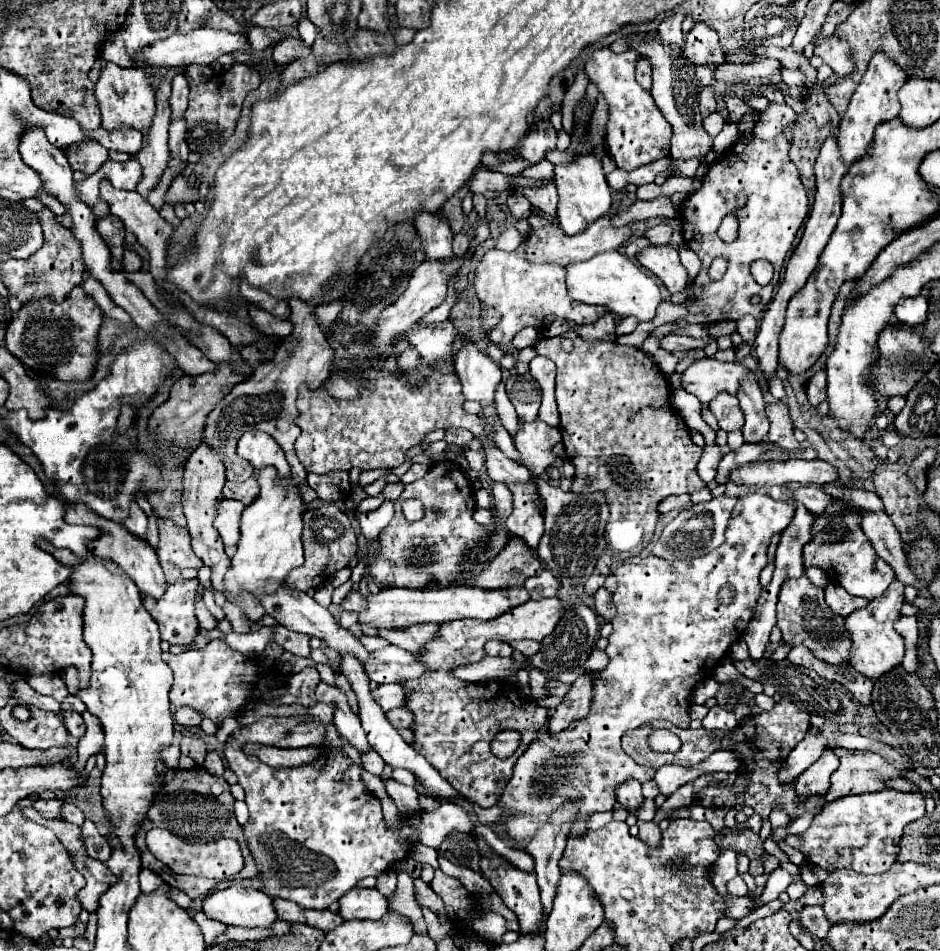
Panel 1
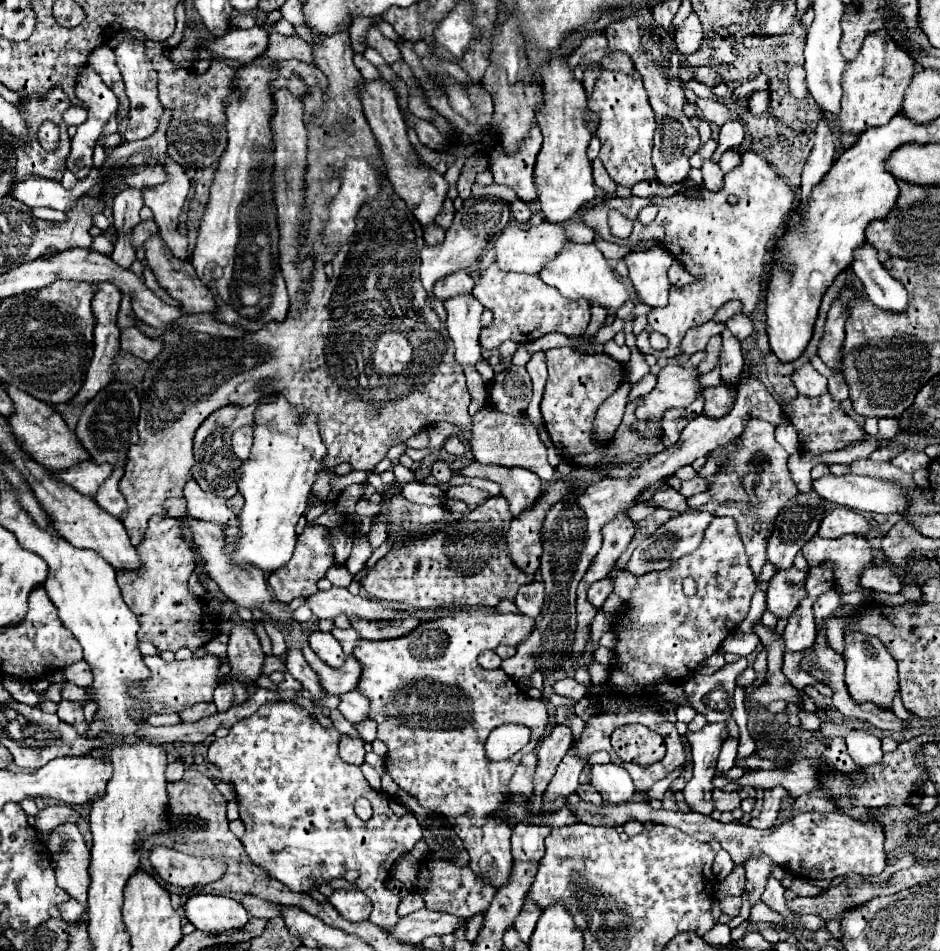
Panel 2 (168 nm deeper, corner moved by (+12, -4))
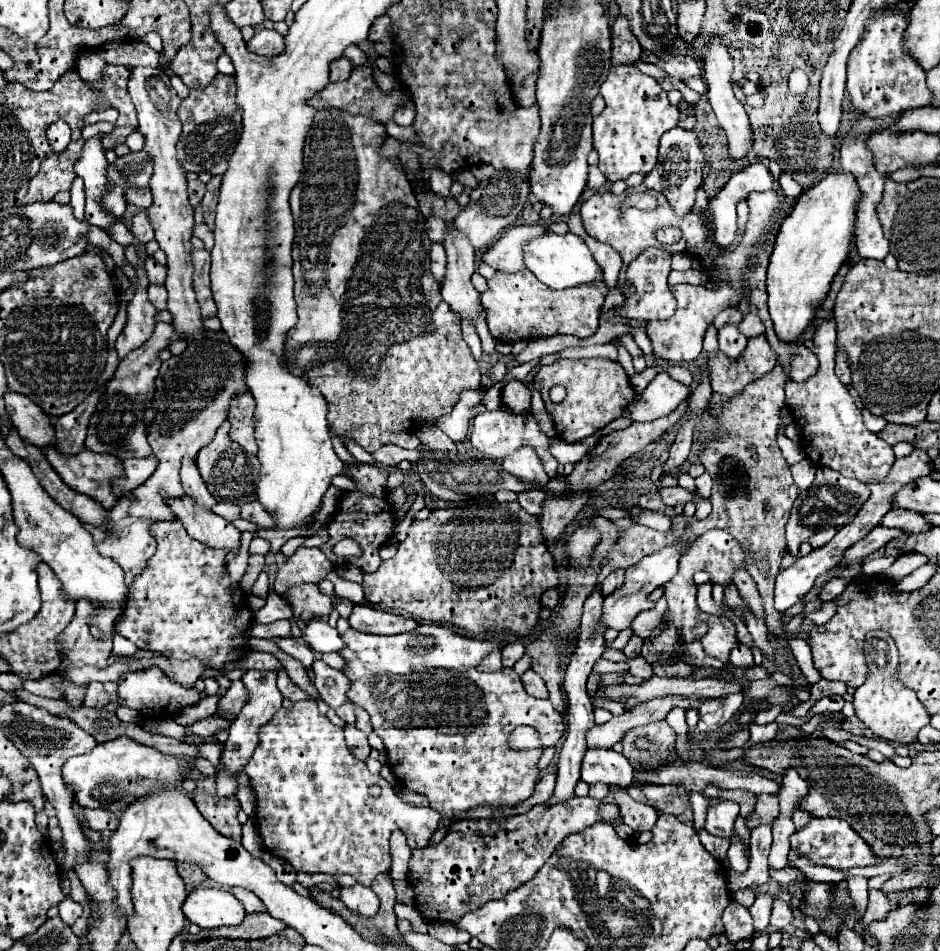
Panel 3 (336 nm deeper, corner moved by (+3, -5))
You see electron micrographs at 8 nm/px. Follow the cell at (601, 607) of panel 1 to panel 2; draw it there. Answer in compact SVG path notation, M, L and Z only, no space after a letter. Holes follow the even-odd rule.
M608 576L608 578L604 578L604 580L598 580L598 582L594 582L592 586L590 586L590 590L588 590L588 600L596 606L596 608L602 608L602 604L604 604L604 600L612 594L612 578Z

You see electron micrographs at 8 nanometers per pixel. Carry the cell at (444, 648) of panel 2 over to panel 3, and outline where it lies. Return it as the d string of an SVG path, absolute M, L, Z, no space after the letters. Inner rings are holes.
M421 623L415 631L399 633L399 635L369 635L369 633L361 633L361 631L349 629L347 633L341 635L341 639L347 643L347 647L341 651L341 655L347 659L347 667L343 671L349 673L349 679L353 681L353 685L349 689L349 699L355 705L359 705L361 709L365 709L369 713L375 733L385 743L387 763L389 763L393 775L399 779L401 785L405 785L411 791L417 791L417 793L425 795L429 799L429 803L431 803L431 809L435 809L441 817L449 817L449 819L465 819L467 813L473 811L475 807L479 807L481 803L487 803L493 811L497 811L497 813L493 813L493 819L501 819L503 817L503 813L501 813L503 807L511 807L511 805L521 803L521 801L525 801L525 799L531 797L531 793L535 789L535 783L539 779L539 771L537 771L535 765L537 765L539 757L543 755L543 749L545 747L555 747L559 743L559 739L561 739L561 735L565 731L565 723L563 723L563 715L551 705L549 699L535 699L535 697L531 697L531 695L525 693L523 683L521 683L521 677L515 671L503 669L499 673L481 673L477 669L477 665L493 649L503 649L507 645L505 639L475 639L475 637L465 637L465 635L459 635L453 629L449 629L445 625L437 625L437 623ZM517 725L531 725L531 727L535 727L539 731L539 737L541 737L541 747L539 749L519 751L519 753L513 751L513 749L509 749L507 737L509 737L509 733Z

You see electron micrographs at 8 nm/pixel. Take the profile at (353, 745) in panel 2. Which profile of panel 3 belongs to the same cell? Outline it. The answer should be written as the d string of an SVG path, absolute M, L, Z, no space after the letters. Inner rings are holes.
M345 725L345 741L347 741L347 747L355 759L365 761L369 757L371 747L367 741L367 733L361 733L355 725Z

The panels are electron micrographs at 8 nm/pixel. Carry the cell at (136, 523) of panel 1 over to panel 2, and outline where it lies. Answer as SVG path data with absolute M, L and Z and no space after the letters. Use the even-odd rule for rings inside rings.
M114 466L114 472L112 472L110 478L102 484L100 492L96 494L96 502L98 502L106 512L110 512L110 514L116 516L116 518L120 518L120 516L126 512L126 500L124 500L124 496L118 492L120 476L124 476L124 466Z

